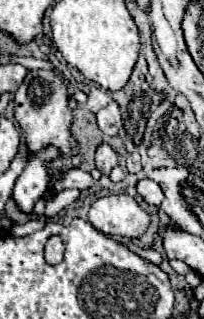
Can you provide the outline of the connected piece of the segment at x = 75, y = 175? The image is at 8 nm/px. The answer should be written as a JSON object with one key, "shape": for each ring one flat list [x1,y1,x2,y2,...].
{"shape":[[73,169,73,171,69,171,61,181,57,181,57,185,55,185,55,191,63,191,63,189,69,189,69,187,75,187,75,189,79,189,79,191,87,191,87,189,91,189,93,187,93,177,87,173,87,171,83,171,83,169]]}

